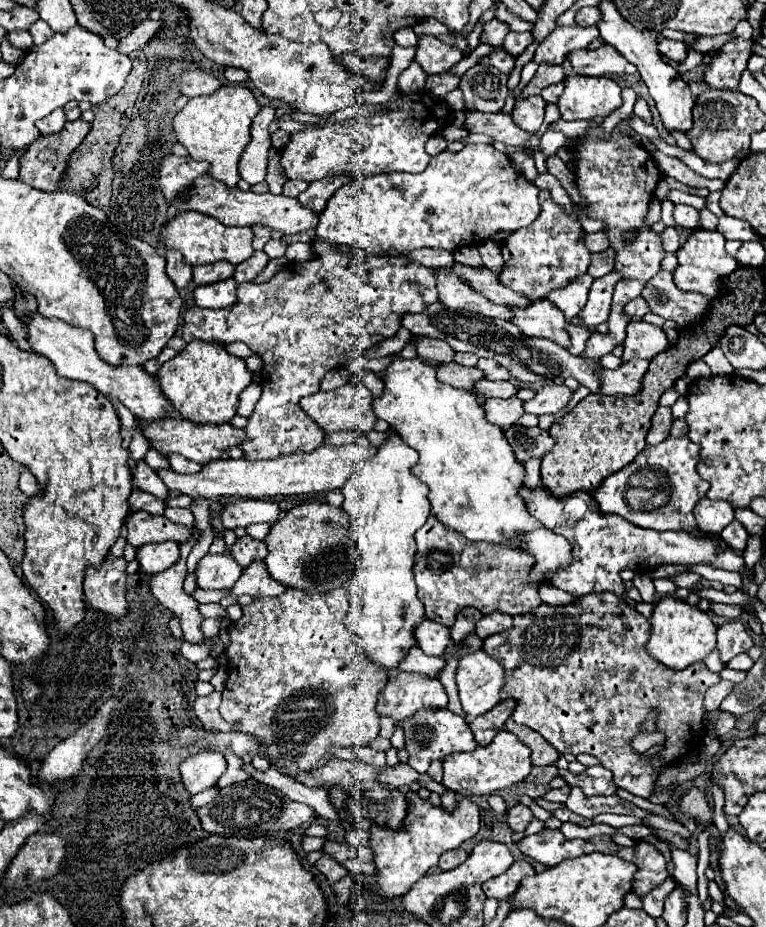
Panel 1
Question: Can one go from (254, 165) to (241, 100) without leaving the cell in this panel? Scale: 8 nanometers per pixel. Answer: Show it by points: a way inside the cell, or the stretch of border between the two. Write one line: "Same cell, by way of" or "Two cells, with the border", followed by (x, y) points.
Two cells, with the border (241, 179), (238, 164), (243, 153), (246, 151), (247, 145), (251, 142), (252, 120), (257, 116), (260, 107)

